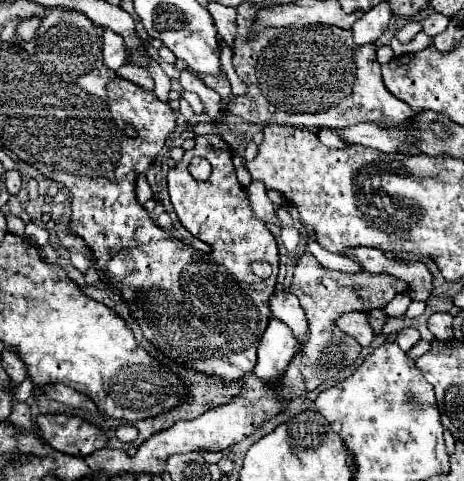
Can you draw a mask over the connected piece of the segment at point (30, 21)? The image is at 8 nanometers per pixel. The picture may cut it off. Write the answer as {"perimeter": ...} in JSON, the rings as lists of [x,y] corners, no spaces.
{"perimeter":[[[27,18],[27,20],[23,20],[21,22],[21,26],[17,28],[17,36],[21,38],[21,40],[31,40],[33,38],[33,34],[35,34],[35,28],[41,24],[41,18]]]}

